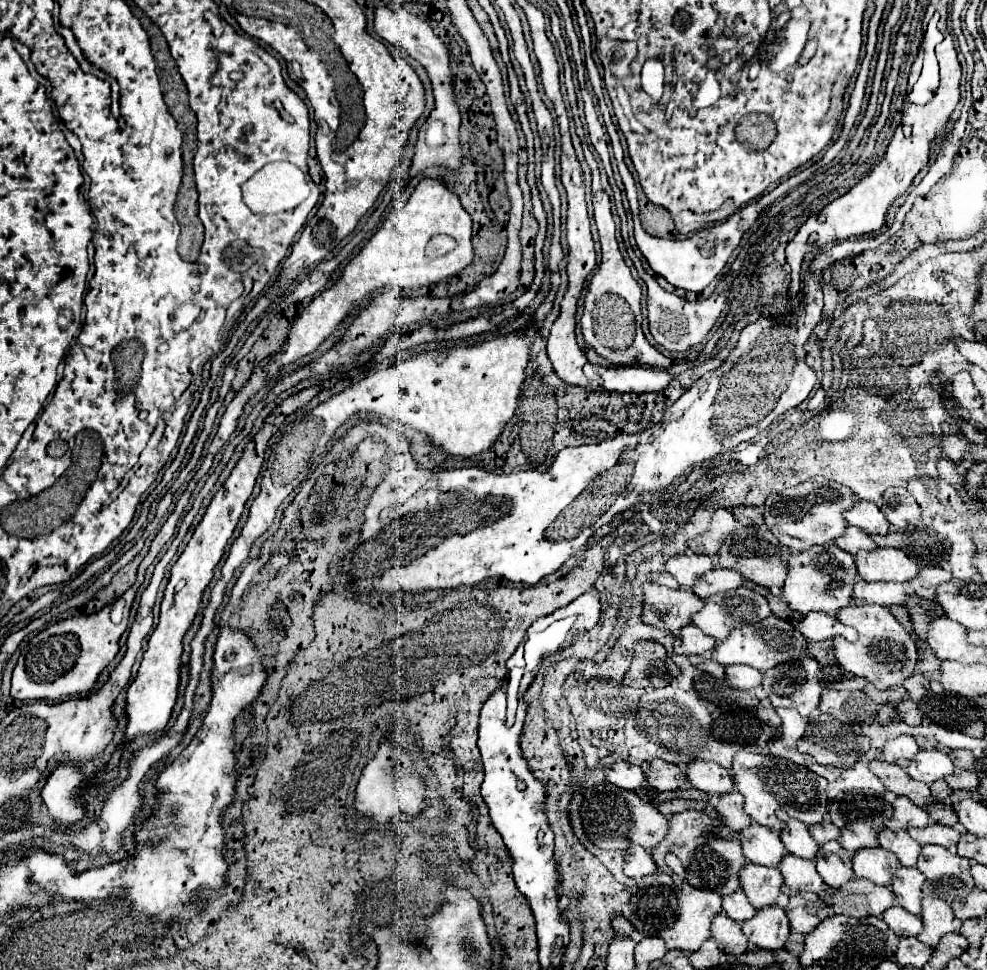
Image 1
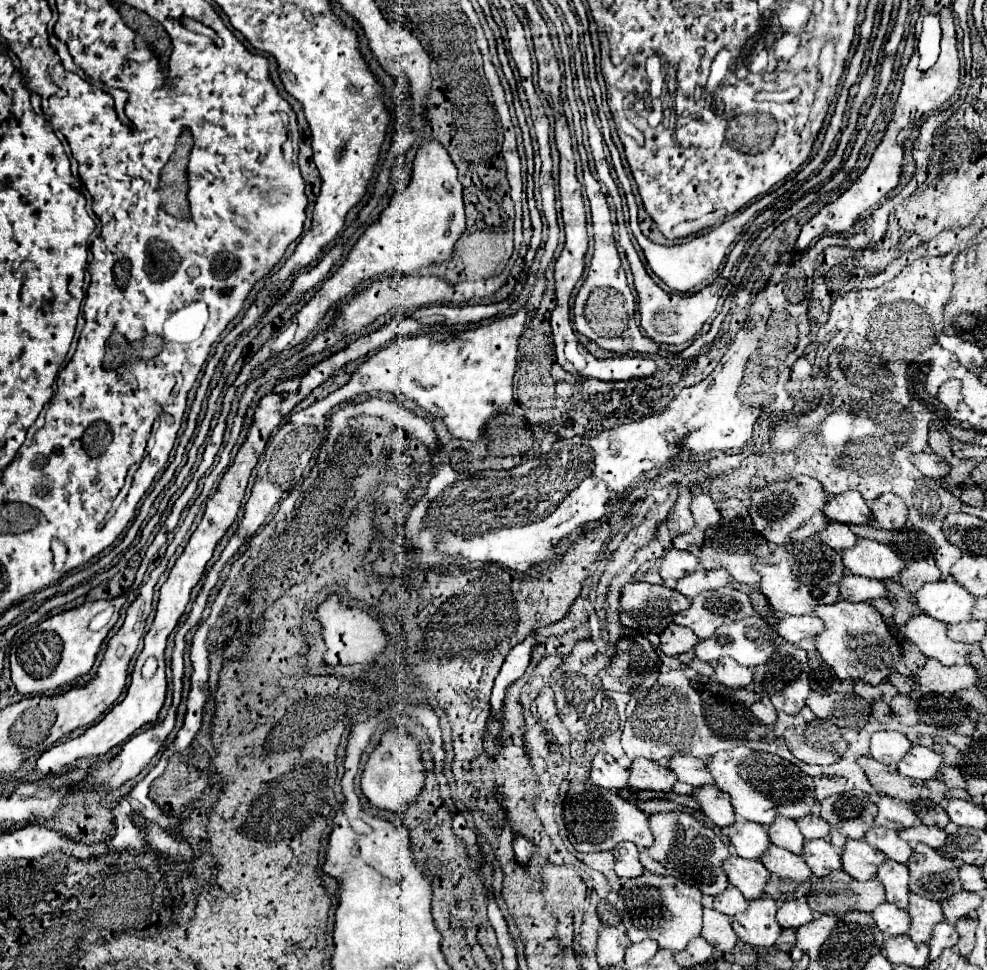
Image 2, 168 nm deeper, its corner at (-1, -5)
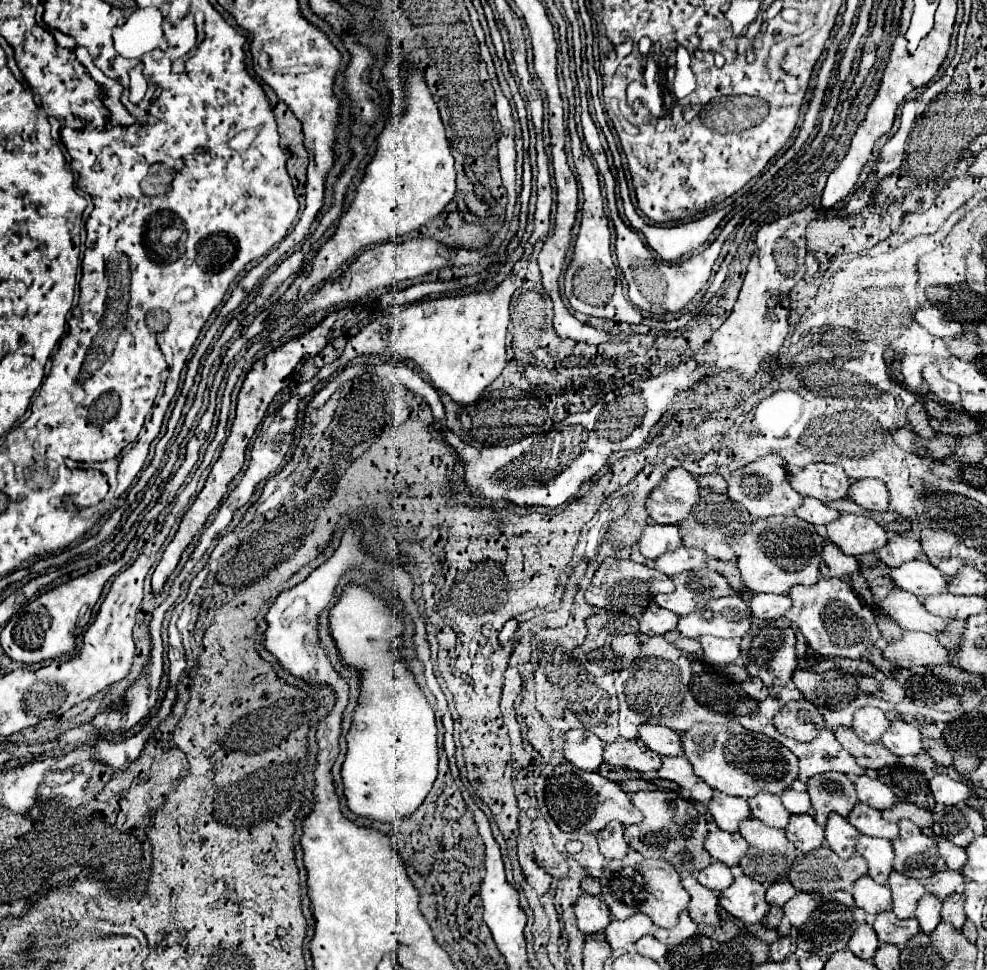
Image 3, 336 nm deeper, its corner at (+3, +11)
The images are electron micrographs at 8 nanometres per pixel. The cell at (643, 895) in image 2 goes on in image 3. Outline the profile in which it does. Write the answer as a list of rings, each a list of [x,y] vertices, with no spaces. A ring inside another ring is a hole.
[[[630,850],[624,860],[610,860],[604,868],[600,884],[602,898],[606,900],[616,920],[624,920],[634,912],[642,912],[650,916],[656,926],[672,928],[674,924],[678,924],[678,916],[686,912],[690,904],[690,894],[680,884],[680,874],[670,862],[644,858],[634,850]]]

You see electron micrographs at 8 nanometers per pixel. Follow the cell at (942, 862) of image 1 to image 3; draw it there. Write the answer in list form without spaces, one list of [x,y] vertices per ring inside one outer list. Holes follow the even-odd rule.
[[[908,820],[900,822],[898,826],[900,836],[892,842],[896,852],[894,870],[916,880],[926,880],[946,868],[932,836],[926,836],[916,824]]]

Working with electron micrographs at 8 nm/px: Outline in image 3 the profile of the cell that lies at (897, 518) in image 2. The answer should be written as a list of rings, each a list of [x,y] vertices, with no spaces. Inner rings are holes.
[[[860,480],[852,484],[852,492],[848,492],[850,498],[862,506],[864,510],[876,510],[886,512],[890,504],[888,488],[882,480]]]

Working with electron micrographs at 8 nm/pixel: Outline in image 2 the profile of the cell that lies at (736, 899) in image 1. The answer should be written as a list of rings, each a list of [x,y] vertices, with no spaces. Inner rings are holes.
[[[728,886],[724,892],[720,892],[720,894],[714,896],[714,910],[722,912],[722,914],[726,914],[726,916],[736,916],[736,914],[744,912],[746,908],[748,908],[748,902],[746,902],[744,896],[742,896],[736,888],[732,888],[732,886]]]

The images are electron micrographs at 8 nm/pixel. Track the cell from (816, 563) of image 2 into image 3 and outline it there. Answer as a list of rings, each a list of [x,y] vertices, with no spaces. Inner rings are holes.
[[[772,516],[768,520],[756,520],[748,532],[730,536],[728,542],[738,554],[740,574],[752,592],[788,594],[792,586],[812,586],[822,576],[820,564],[826,538],[798,516]]]

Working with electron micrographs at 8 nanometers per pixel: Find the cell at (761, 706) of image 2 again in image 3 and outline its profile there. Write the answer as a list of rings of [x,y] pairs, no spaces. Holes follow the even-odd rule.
[[[749,678],[741,685],[748,697],[754,698],[758,702],[762,702],[762,700],[768,698],[768,688],[760,682],[759,678]]]

